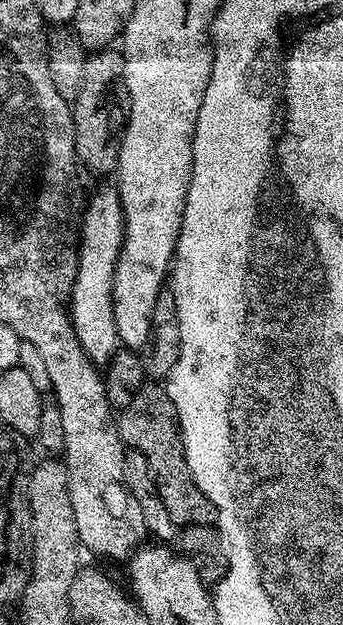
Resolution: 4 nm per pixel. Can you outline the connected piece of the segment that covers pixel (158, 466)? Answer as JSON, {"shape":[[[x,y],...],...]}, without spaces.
{"shape":[[[164,385],[142,386],[140,392],[120,411],[116,424],[126,447],[143,452],[149,474],[163,500],[163,508],[167,508],[167,516],[171,516],[174,527],[213,526],[217,521],[217,509],[211,500],[207,500],[207,496],[203,496],[199,484],[195,484],[193,473],[185,459],[177,413]]]}

